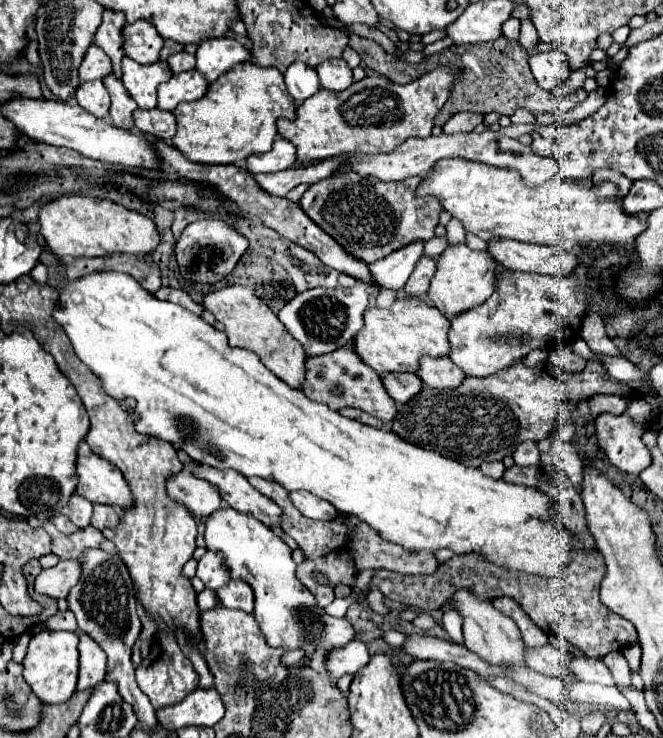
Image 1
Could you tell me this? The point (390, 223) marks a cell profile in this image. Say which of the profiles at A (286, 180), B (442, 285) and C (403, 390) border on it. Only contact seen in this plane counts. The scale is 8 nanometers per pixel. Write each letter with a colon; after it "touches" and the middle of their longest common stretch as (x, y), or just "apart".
A: touches (323, 178)
B: apart
C: apart

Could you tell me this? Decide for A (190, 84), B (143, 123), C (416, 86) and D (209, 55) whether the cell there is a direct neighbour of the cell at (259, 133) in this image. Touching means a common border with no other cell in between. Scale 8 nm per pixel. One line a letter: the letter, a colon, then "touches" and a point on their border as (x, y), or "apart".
A: touches (192, 100)
B: touches (176, 124)
C: touches (285, 118)
D: touches (229, 69)

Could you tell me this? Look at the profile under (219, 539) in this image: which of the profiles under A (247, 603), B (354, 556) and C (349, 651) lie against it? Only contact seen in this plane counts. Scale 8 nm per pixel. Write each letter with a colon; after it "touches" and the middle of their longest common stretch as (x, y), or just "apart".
A: touches (250, 587)
B: touches (307, 588)
C: touches (329, 655)

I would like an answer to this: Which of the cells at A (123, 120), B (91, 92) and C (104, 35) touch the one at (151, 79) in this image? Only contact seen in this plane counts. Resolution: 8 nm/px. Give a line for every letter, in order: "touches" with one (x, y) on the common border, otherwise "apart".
A: touches (129, 93)
B: apart
C: touches (120, 67)

